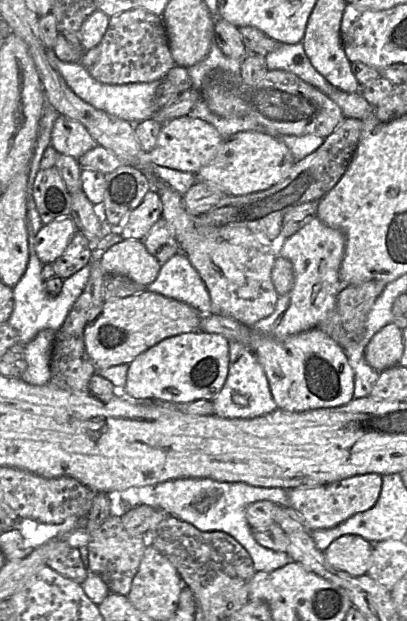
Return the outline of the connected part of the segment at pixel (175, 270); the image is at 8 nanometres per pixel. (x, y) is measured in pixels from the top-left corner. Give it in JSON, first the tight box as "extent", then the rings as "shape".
{"extent":[146,252,211,314],"shape":[[[182,252],[161,265],[157,278],[146,290],[158,293],[196,309],[199,313],[211,314],[211,299],[199,273]]]}

